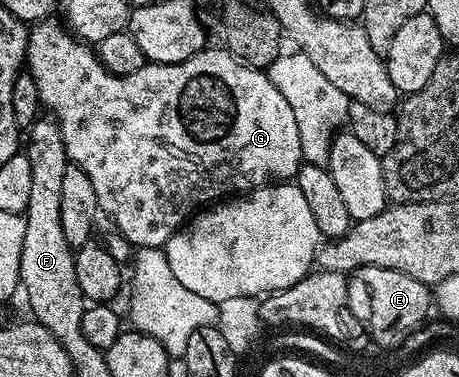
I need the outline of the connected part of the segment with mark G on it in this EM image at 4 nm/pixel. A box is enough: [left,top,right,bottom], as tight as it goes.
[26,17,303,248]

